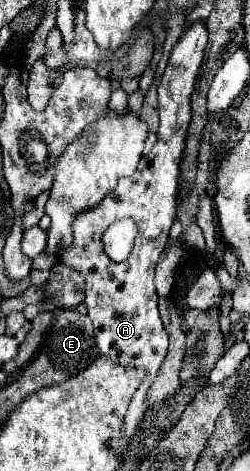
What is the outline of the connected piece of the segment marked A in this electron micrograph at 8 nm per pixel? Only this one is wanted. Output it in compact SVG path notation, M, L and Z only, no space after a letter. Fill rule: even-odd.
M205 21L191 23L181 39L175 43L167 69L159 83L159 117L161 125L157 131L157 143L149 155L143 155L137 171L131 177L121 177L117 189L111 191L97 207L81 211L73 219L73 243L61 253L61 261L75 269L85 279L85 305L89 319L97 331L99 353L113 359L113 363L123 367L145 369L147 377L141 383L139 391L133 395L129 409L123 419L123 433L117 439L109 441L109 449L115 455L123 455L135 437L147 407L147 391L165 359L167 353L167 333L163 329L159 309L157 309L157 291L155 291L155 265L163 253L169 237L171 223L177 211L177 187L179 187L179 165L185 151L187 127L191 121L191 93L197 83L199 67L209 39L209 29ZM121 217L133 217L138 226L138 236L133 251L125 263L111 263L101 245L101 235L111 221Z

